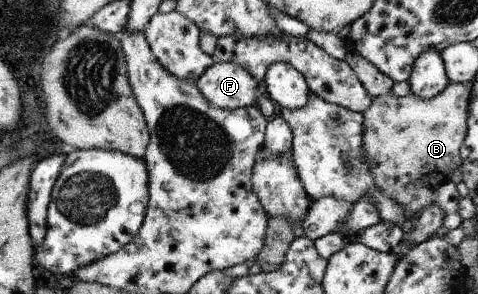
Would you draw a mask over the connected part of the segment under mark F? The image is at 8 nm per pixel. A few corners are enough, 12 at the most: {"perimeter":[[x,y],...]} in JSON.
{"perimeter":[[218,62],[196,81],[220,109],[256,105],[262,84]]}

